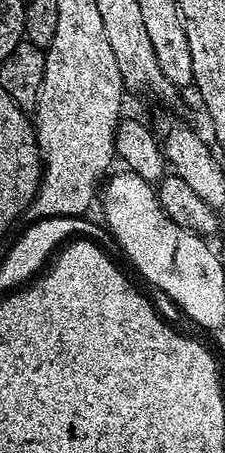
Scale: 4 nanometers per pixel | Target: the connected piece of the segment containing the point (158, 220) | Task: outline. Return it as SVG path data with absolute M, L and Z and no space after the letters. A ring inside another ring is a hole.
M114 171L104 181L99 192L99 208L101 204L101 212L105 215L103 224L116 246L118 244L125 251L126 261L130 265L139 260L143 254L149 254L155 246L173 252L175 236L169 236L171 218L167 218L167 214L161 209L156 187L131 171L120 171Z

